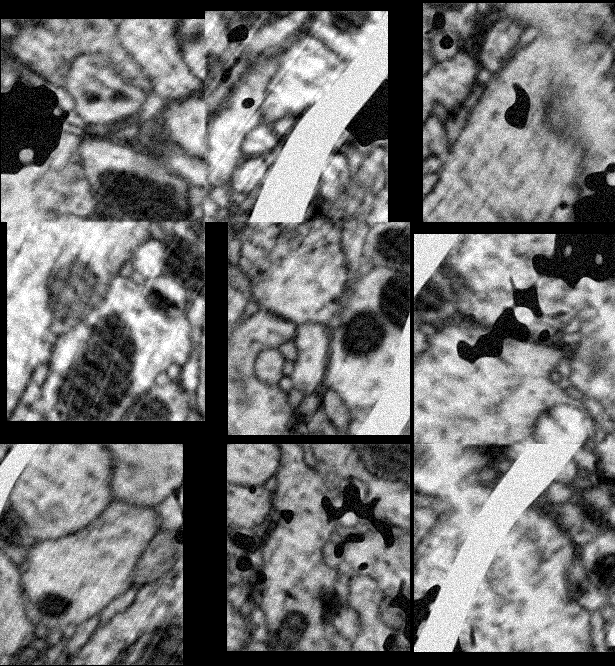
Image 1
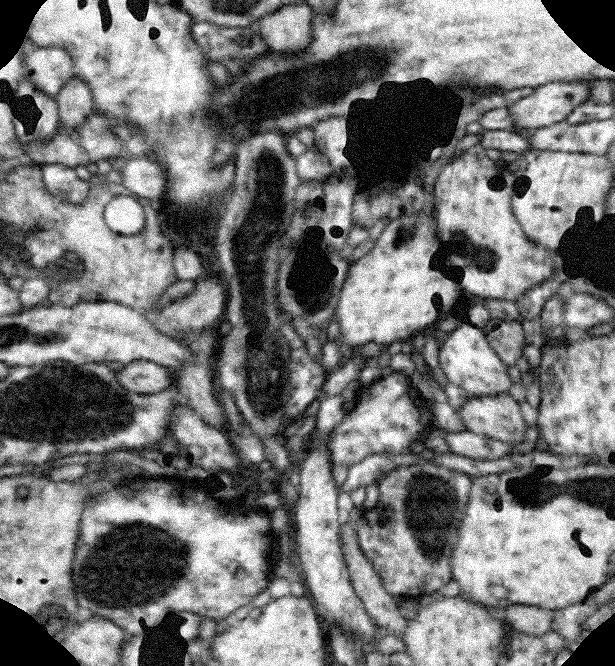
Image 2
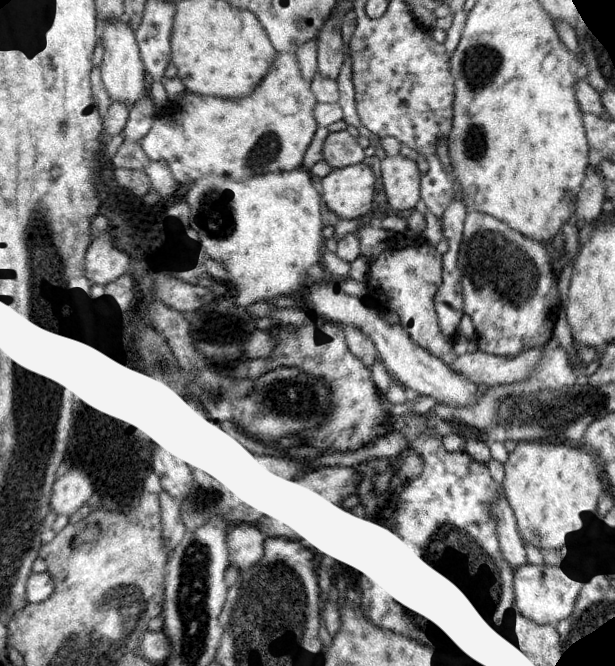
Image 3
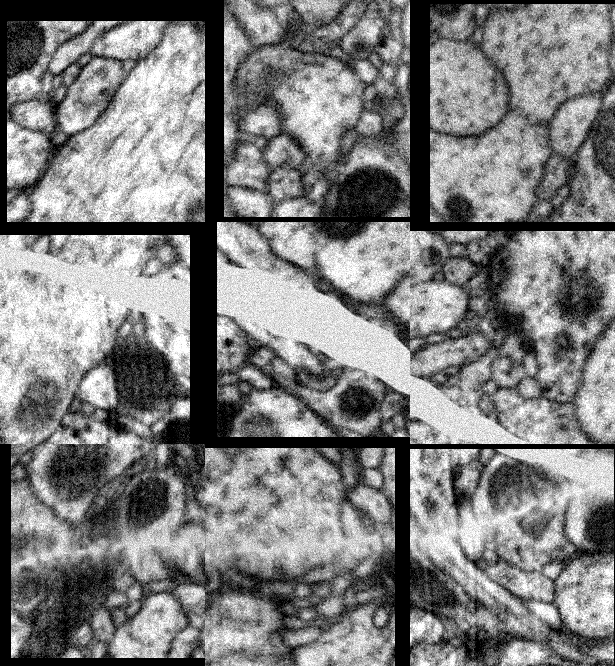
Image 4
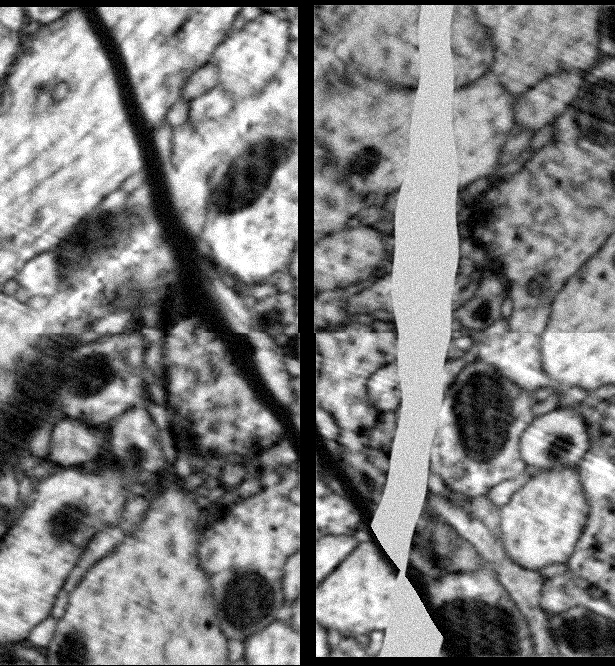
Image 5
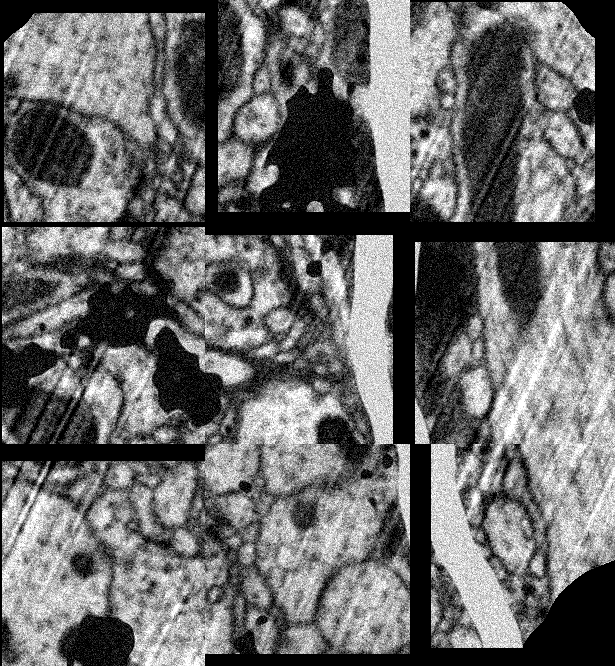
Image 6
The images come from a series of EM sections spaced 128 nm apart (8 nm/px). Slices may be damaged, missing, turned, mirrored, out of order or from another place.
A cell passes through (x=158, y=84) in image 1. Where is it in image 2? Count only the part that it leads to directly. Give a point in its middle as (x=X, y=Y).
(x=407, y=544)

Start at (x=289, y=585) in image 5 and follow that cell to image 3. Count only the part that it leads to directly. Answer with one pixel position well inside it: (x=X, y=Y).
(x=512, y=546)

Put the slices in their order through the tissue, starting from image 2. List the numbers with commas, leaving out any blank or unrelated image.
2, 3, 6, 5, 4, 1

